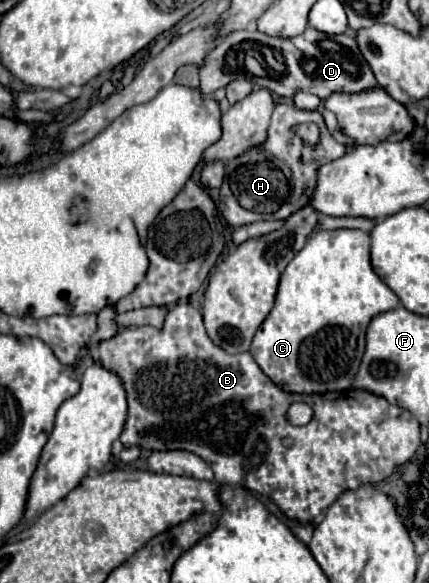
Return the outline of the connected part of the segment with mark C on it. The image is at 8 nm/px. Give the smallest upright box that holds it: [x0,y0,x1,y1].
[251,230,399,394]

